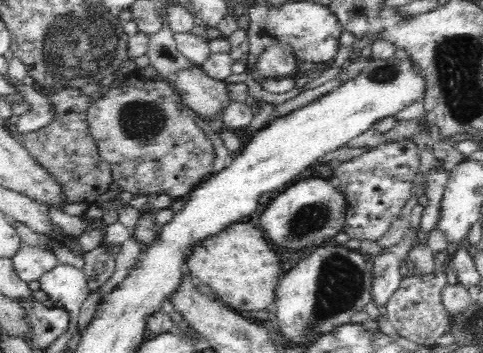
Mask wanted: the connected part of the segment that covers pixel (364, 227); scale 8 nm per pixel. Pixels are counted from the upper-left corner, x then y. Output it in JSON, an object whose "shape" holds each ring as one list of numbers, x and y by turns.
{"shape":[[414,139,387,140,379,143,353,159,341,161,331,184,343,194,346,201,343,231,350,239,381,239,400,217,405,203,412,194,412,184,419,171,419,151]]}

